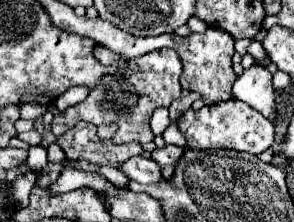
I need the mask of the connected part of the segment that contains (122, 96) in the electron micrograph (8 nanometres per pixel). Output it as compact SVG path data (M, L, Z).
M94 47L94 57L102 65L110 65L114 69L122 69L118 75L102 75L102 79L90 89L90 97L86 97L82 103L68 107L66 111L54 111L54 121L52 121L52 133L60 137L68 129L72 129L80 121L90 121L94 125L110 125L116 123L118 131L112 135L114 143L128 143L128 141L138 141L138 143L148 143L154 139L154 133L150 129L150 117L156 107L170 107L174 99L180 97L182 87L178 83L180 73L182 73L182 61L176 51L172 49L160 49L142 55L140 59L126 61L120 55L108 51L106 47Z

